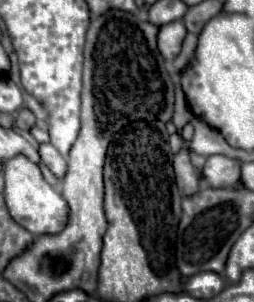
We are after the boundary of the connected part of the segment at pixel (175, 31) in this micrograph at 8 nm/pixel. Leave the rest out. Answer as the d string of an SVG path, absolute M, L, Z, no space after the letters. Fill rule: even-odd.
M176 20L176 22L160 26L160 32L158 32L158 50L160 50L160 54L164 56L166 62L172 62L178 56L184 36L186 36L186 30L184 30L182 20Z

